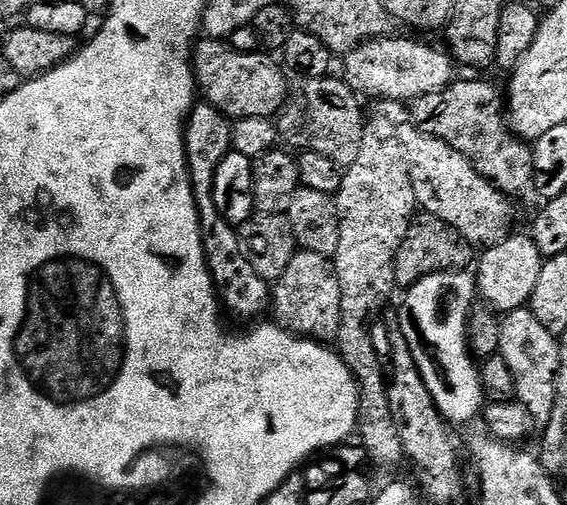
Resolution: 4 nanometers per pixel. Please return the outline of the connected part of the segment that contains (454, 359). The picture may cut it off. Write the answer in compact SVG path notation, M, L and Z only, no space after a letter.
M444 270L441 274L430 274L417 284L406 287L403 303L399 306L398 333L405 336L409 344L409 352L413 352L413 360L417 360L417 368L421 372L421 380L425 380L425 388L433 396L437 408L448 423L471 422L480 417L485 406L485 399L480 378L480 367L467 345L467 317L477 301L477 287L474 273L467 270Z

